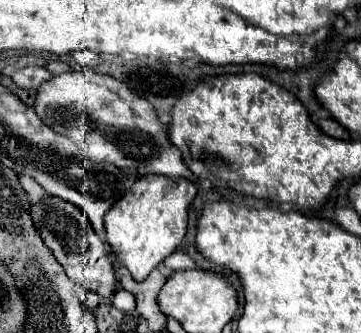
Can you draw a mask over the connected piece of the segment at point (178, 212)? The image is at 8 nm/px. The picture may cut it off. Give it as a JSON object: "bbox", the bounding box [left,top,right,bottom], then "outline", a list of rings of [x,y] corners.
{"bbox":[105,173,197,281],"outline":[[[147,173],[139,177],[131,189],[107,211],[105,235],[107,243],[137,281],[143,281],[151,269],[171,255],[187,233],[189,207],[197,197],[197,185],[187,177],[169,177],[163,173]]]}

